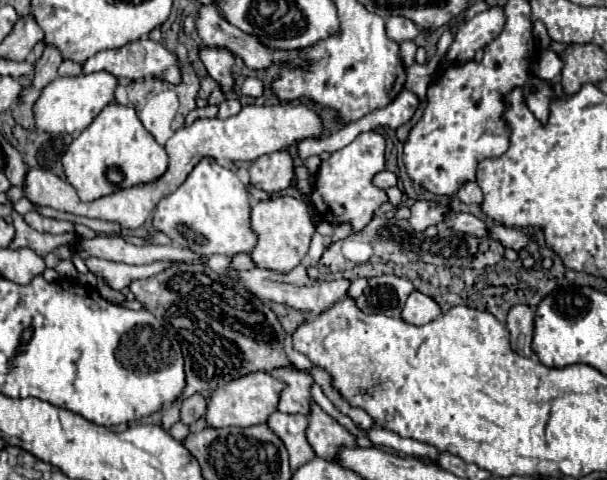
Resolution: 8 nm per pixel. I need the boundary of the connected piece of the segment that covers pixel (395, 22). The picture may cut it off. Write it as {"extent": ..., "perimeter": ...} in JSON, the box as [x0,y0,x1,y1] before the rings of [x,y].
{"extent":[386,17,418,43],"perimeter":[[[392,17],[386,21],[386,33],[392,41],[404,43],[404,41],[414,41],[414,37],[418,35],[418,27],[410,19]]]}

